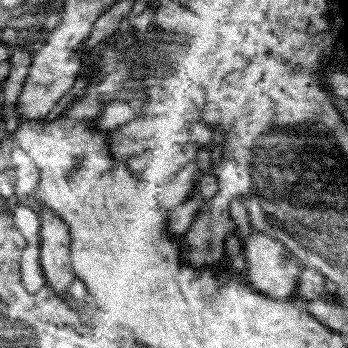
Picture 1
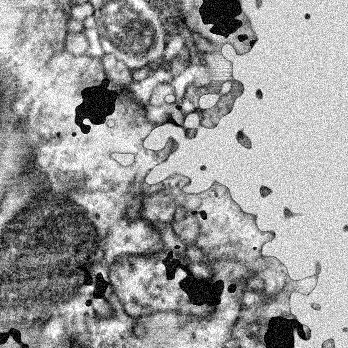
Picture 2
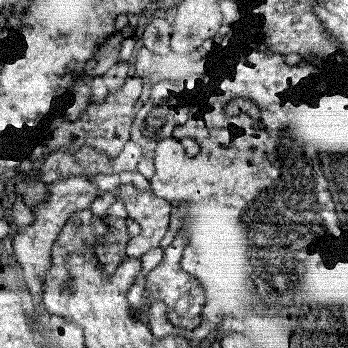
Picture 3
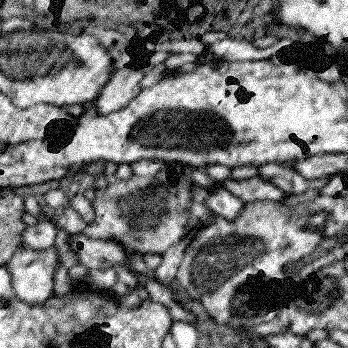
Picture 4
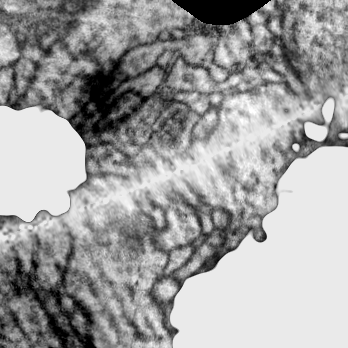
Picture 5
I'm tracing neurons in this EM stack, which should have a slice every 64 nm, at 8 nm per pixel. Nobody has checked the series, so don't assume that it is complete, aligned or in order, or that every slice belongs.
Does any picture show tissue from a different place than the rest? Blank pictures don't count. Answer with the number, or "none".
4

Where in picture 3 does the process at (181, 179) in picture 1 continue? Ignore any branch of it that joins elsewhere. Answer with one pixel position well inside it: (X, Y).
(149, 262)

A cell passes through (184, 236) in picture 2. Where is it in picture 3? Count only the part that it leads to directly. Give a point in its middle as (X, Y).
(153, 214)

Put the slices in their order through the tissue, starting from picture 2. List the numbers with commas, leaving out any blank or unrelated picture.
2, 3, 5, 1

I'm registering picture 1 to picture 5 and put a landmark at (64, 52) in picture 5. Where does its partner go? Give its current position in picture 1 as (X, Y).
(53, 39)

